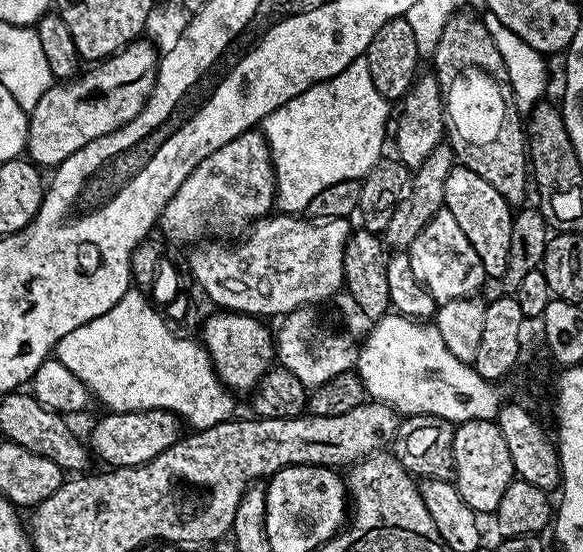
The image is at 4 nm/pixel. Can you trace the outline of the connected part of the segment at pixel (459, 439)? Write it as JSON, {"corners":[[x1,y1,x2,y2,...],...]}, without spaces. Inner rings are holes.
{"corners":[[469,417,458,422,453,433,453,456,455,486,459,497,463,497,463,501,467,501,473,511,496,512,503,497,503,489,507,489,507,485,515,478,513,462,507,453,503,433,499,433,496,421,489,417]]}

